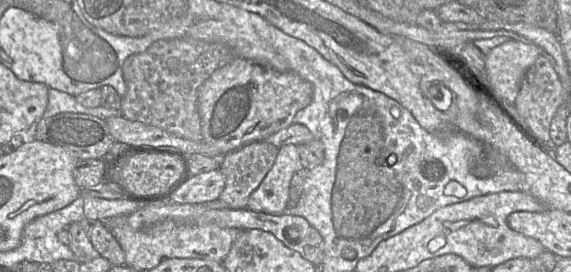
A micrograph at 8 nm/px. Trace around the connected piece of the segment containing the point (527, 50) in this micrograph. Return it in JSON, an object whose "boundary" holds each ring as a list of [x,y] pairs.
{"boundary":[[[509,40],[486,55],[487,91],[498,104],[514,105],[526,71],[539,57],[537,47]]]}

